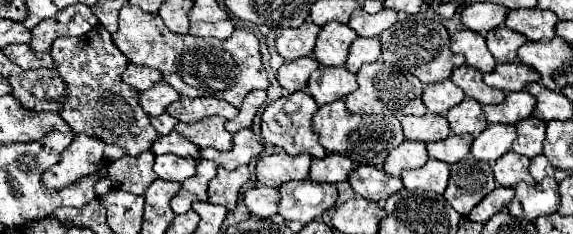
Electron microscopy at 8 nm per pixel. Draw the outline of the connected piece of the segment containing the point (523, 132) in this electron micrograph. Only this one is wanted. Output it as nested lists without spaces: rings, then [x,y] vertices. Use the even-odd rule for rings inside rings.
[[[528,117],[516,123],[516,131],[518,131],[518,137],[512,143],[514,153],[526,155],[530,159],[534,159],[536,155],[542,155],[542,143],[544,143],[544,131],[546,131],[544,121],[536,117]]]

